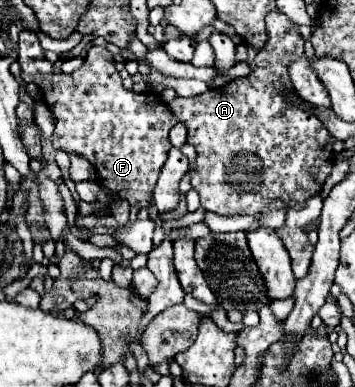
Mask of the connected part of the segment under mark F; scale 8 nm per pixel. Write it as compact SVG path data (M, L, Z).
M25 29L19 33L19 65L21 77L25 83L35 83L41 87L43 97L55 117L55 133L51 137L53 147L65 153L79 155L87 159L99 175L99 181L119 199L127 199L131 207L143 209L151 203L151 195L159 177L163 163L167 161L167 153L171 149L169 131L177 125L175 115L167 109L167 103L155 93L135 93L127 91L121 85L121 77L115 69L113 53L105 47L93 45L83 59L83 65L73 73L55 73L54 66L47 61L44 51L39 43L37 33Z

